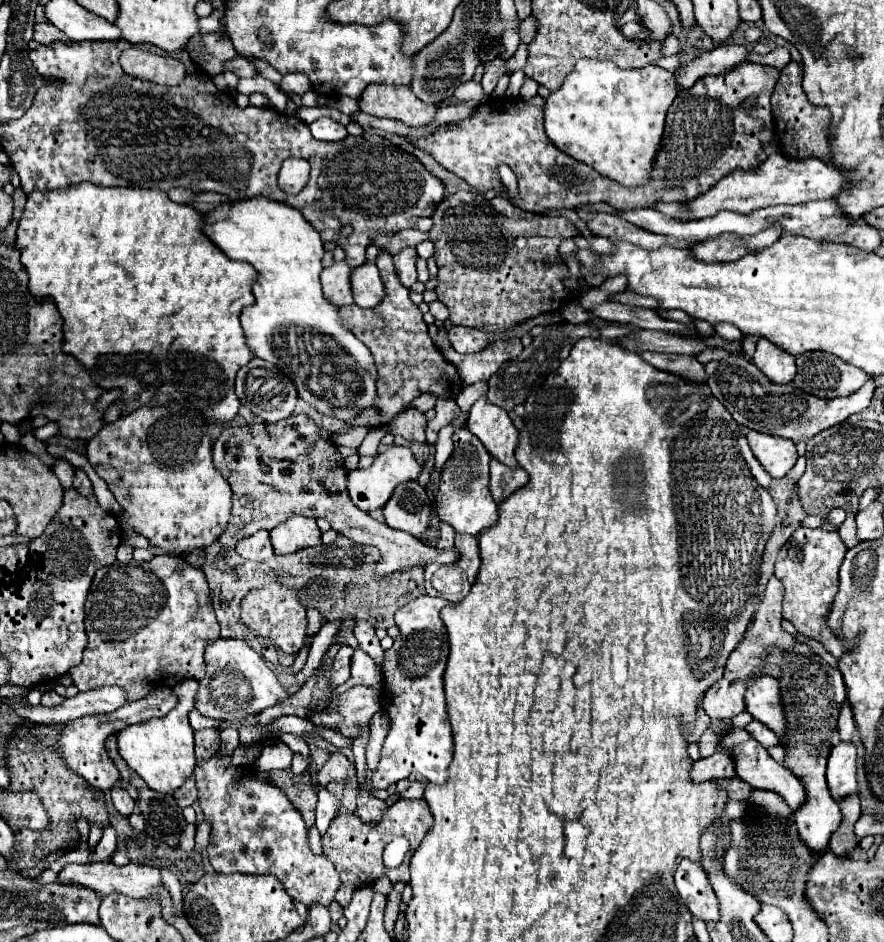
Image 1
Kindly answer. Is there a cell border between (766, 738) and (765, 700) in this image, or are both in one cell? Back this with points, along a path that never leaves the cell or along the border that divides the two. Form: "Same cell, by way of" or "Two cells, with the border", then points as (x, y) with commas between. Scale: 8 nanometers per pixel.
Two cells, with the border (754, 719), (756, 719), (756, 721), (760, 721), (760, 723), (764, 723), (766, 727), (772, 729), (772, 731), (778, 736), (779, 743)

